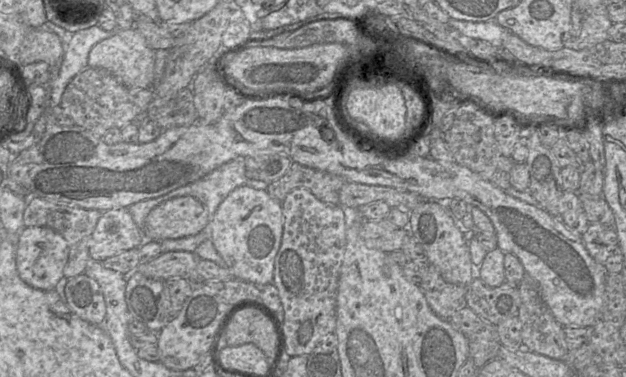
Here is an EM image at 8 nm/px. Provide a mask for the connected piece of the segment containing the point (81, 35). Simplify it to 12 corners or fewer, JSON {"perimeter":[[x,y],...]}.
{"perimeter":[[47,21],[41,29],[65,43],[50,106],[60,105],[72,78],[88,67],[88,55],[109,38],[98,25],[72,35]]}

